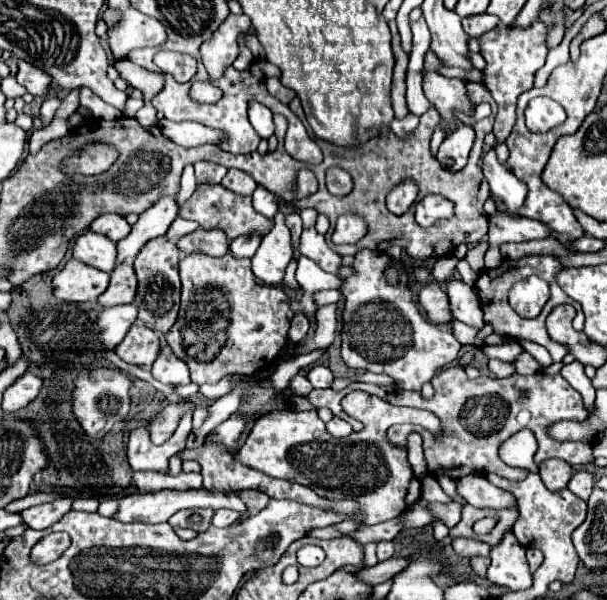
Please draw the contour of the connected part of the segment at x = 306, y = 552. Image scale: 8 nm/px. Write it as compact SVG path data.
M302 546L296 554L298 564L306 568L314 568L320 565L325 559L325 552L318 546Z

